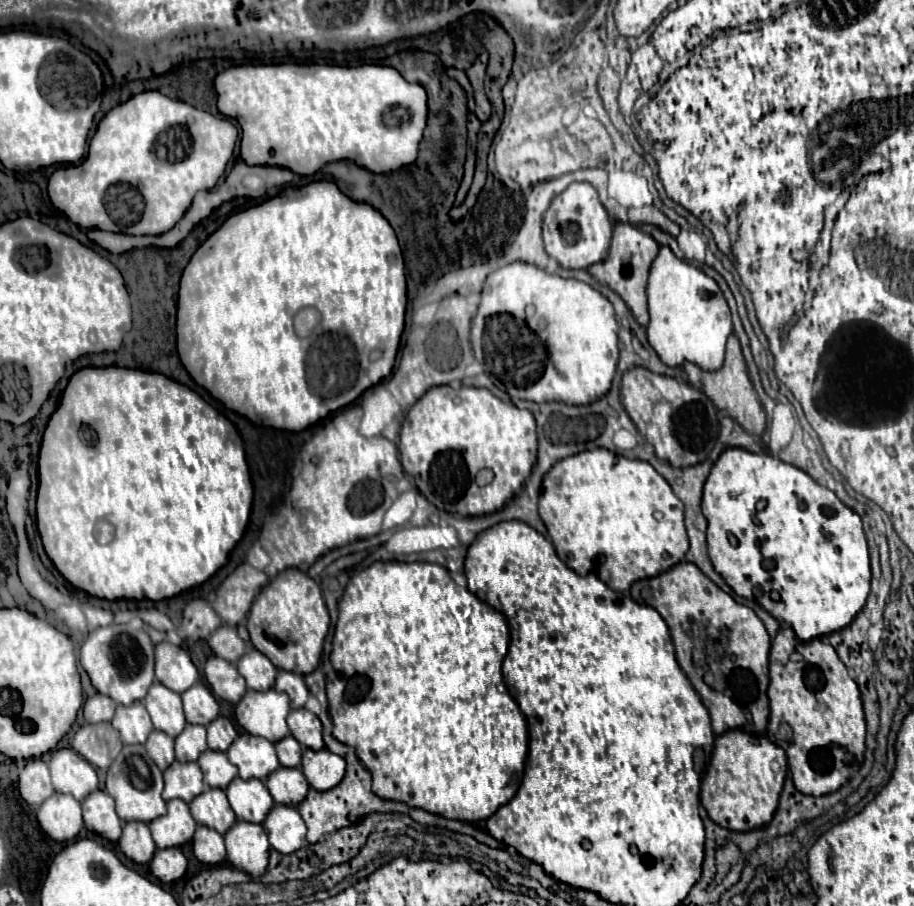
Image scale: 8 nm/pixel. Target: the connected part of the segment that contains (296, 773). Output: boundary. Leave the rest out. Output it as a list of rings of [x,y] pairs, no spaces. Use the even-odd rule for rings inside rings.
[[[281,766],[267,776],[265,786],[277,804],[297,806],[305,798],[305,792],[309,792],[309,782],[305,780],[301,768]]]

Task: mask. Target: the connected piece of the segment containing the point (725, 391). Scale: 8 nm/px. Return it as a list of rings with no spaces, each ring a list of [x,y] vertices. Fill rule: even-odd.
[[[731,334],[729,340],[727,340],[725,362],[723,362],[723,366],[721,366],[719,370],[707,372],[707,370],[701,370],[701,368],[699,368],[697,364],[693,364],[693,362],[683,362],[683,370],[685,370],[687,378],[689,378],[689,382],[691,382],[697,390],[705,392],[705,394],[713,400],[713,404],[715,404],[719,410],[727,412],[727,416],[731,416],[735,422],[739,422],[749,434],[755,434],[755,436],[761,436],[761,434],[763,434],[767,416],[765,416],[765,410],[763,410],[763,406],[761,406],[761,402],[759,402],[759,398],[757,398],[757,392],[755,392],[751,380],[749,380],[747,366],[745,366],[743,354],[741,354],[741,346],[739,346],[739,340],[737,340],[735,334]]]

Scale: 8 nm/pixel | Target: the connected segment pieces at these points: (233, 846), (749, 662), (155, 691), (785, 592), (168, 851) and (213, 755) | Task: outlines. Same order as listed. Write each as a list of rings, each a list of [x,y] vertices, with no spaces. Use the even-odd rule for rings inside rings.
[[[237,820],[225,834],[227,860],[251,876],[261,876],[269,860],[269,840],[261,824]]]
[[[685,560],[655,578],[635,582],[629,592],[633,600],[649,604],[667,622],[677,662],[709,710],[713,732],[719,736],[729,728],[745,728],[745,732],[765,734],[771,636],[757,614],[735,602],[695,564]]]
[[[153,682],[153,688],[149,688],[143,704],[153,720],[153,726],[169,736],[177,736],[181,728],[185,728],[185,714],[181,708],[181,696],[169,688],[165,688],[161,682]]]
[[[727,448],[705,480],[701,512],[707,520],[707,546],[715,570],[737,596],[759,602],[779,622],[789,624],[799,640],[843,628],[863,608],[869,594],[871,566],[861,518],[801,468],[777,456]],[[759,500],[767,500],[763,510],[757,508]]]
[[[177,846],[157,850],[149,862],[149,868],[151,868],[153,876],[157,876],[161,882],[173,882],[185,874],[187,858],[183,856],[183,852]]]
[[[205,750],[197,760],[203,770],[203,782],[209,788],[227,788],[227,784],[237,776],[237,766],[227,760],[223,752]]]

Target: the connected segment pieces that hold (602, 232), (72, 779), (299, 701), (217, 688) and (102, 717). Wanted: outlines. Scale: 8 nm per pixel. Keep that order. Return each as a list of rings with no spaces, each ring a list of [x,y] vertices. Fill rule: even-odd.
[[[587,182],[569,184],[561,194],[557,194],[551,200],[551,206],[543,214],[543,244],[545,244],[545,252],[549,256],[553,256],[563,268],[571,268],[571,270],[589,268],[597,260],[605,260],[607,250],[609,250],[611,234],[613,234],[613,224],[611,224],[605,208],[603,208],[603,204],[599,202],[597,190],[591,184],[587,184]]]
[[[71,748],[55,750],[49,762],[53,788],[57,792],[69,792],[77,800],[83,800],[89,792],[97,790],[95,768]]]
[[[279,670],[275,680],[275,690],[285,692],[291,698],[291,708],[303,708],[309,698],[309,690],[303,682],[303,676],[287,670]]]
[[[211,656],[205,664],[205,678],[211,686],[211,690],[227,700],[227,702],[233,702],[237,704],[237,700],[241,700],[241,696],[245,694],[247,686],[245,686],[245,680],[243,676],[237,672],[235,664],[219,658],[219,656]]]
[[[95,694],[91,698],[87,698],[85,706],[83,706],[83,714],[87,722],[107,722],[113,718],[115,712],[115,702],[109,696],[103,694]]]

